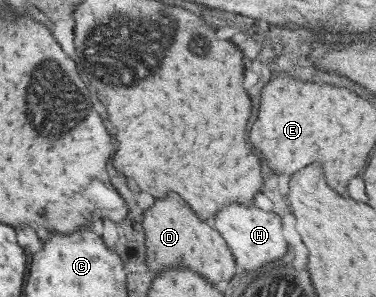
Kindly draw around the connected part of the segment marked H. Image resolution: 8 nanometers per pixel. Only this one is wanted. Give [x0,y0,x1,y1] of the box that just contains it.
[214,205,286,275]

